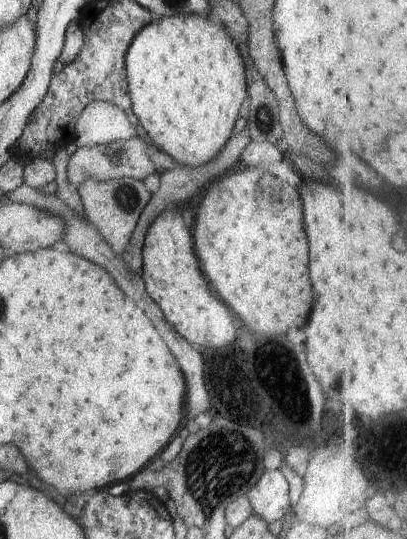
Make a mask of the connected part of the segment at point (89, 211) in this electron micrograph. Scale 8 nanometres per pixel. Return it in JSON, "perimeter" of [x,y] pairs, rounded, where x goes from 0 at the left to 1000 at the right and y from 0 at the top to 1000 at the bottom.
{"perimeter":[[[290,328],[275,334],[231,336],[211,332],[192,343],[189,356],[204,380],[204,399],[221,417],[251,436],[283,471],[295,473],[314,455],[324,427],[334,421],[344,393],[369,373],[369,358],[349,334]]]}

